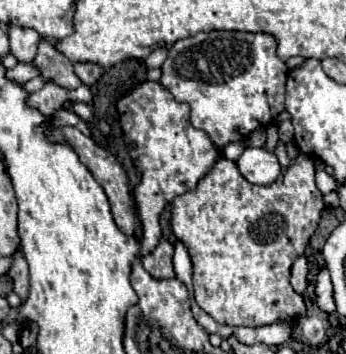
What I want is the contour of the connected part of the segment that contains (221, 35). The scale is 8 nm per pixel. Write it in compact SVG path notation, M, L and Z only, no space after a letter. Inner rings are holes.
M214 30L200 32L194 38L182 38L172 44L166 62L162 64L162 84L174 94L176 100L188 102L192 108L190 122L194 128L210 134L218 148L230 142L238 142L250 136L250 132L268 126L284 112L284 86L286 86L286 64L276 56L276 38L264 32L236 32L236 30Z

